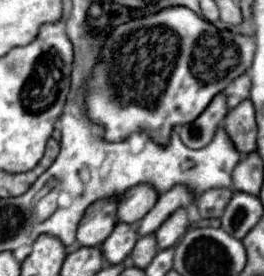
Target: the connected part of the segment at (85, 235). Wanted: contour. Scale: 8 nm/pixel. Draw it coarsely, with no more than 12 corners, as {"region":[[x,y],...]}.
{"region":[[116,199],[86,209],[76,231],[80,247],[98,247],[116,227]]}

